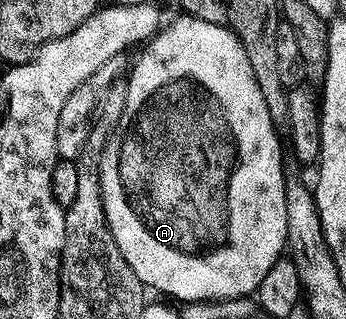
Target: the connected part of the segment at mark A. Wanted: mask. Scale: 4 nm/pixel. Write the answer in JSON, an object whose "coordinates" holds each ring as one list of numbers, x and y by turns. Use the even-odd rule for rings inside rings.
{"coordinates":[[180,16,173,23,162,25,161,29,144,43,137,63,127,74,127,98,121,118,109,135,105,149,101,151,99,173,101,176,101,204,105,209,105,219,109,225,123,260,131,264,131,272,150,291,158,290,169,298,179,298,182,303,234,300,244,294,252,295,259,280,267,274,271,264,282,257,287,250,287,208,285,204,285,167,281,162,281,142,277,139,278,127,259,92,255,72,251,72,251,60,243,52,241,42,228,25,207,23,204,20]]}

